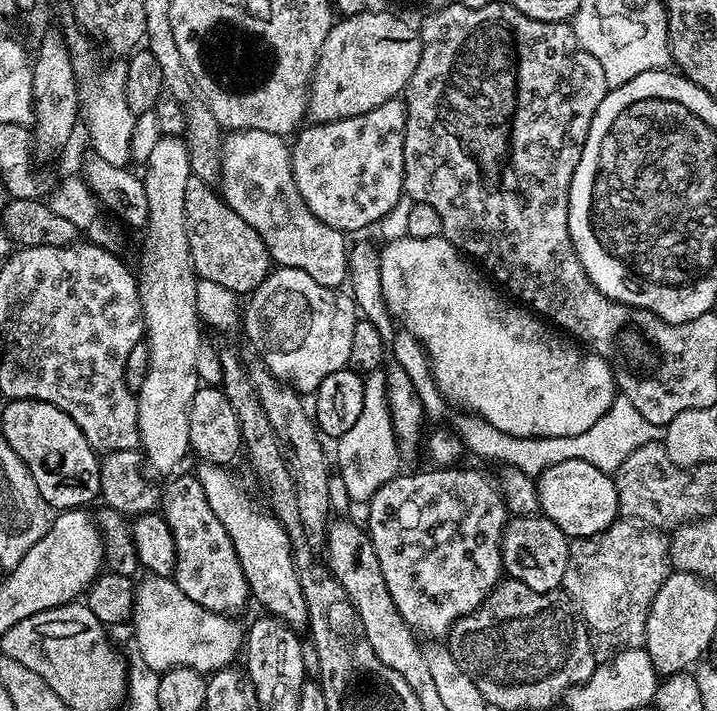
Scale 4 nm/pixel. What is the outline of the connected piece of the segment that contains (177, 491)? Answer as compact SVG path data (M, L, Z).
M195 474L180 475L173 475L169 479L173 480L162 488L162 515L170 526L170 534L174 534L174 579L178 590L206 610L236 614L239 608L247 606L248 600L250 604L250 589L246 574L242 574L236 547L230 542L230 534L226 534L226 526L218 522L218 514L210 510L202 482L198 482Z

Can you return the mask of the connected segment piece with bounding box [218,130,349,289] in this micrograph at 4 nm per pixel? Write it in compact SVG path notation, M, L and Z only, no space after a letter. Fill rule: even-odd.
M232 130L223 137L221 150L219 191L225 202L258 230L273 261L281 268L306 270L314 282L339 289L349 279L345 233L326 226L313 214L302 194L298 194L289 141L266 130Z

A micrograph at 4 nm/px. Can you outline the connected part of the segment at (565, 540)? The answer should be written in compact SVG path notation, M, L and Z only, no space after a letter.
M543 514L513 515L504 527L500 543L504 572L535 592L554 592L563 585L569 551L569 536Z

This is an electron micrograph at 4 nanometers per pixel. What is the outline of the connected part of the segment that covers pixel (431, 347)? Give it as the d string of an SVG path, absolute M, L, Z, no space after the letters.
M407 235L401 240L389 240L379 249L379 253L382 294L389 314L398 322L401 329L409 331L418 340L428 356L431 374L437 387L449 401L450 399L457 400L461 409L486 418L486 422L490 422L490 426L498 426L498 430L506 430L506 434L558 438L559 436L582 434L582 430L590 430L590 426L594 426L594 422L598 422L598 418L602 418L602 414L606 414L606 410L616 399L618 395L616 379L613 378L612 368L606 360L591 350L581 351L575 343L572 345L567 344L564 340L559 340L555 336L557 333L541 317L533 314L527 307L521 306L519 303L509 302L503 295L500 297L495 292L497 289L486 279L485 273L465 253L455 248L449 240L444 239L443 235L432 238L414 238Z

